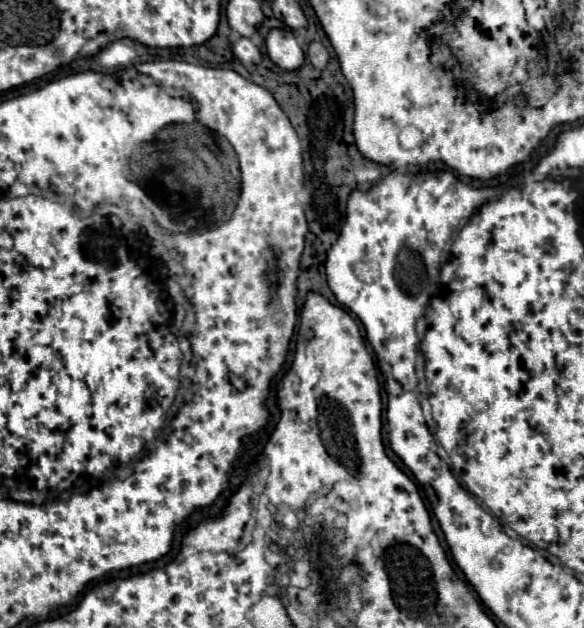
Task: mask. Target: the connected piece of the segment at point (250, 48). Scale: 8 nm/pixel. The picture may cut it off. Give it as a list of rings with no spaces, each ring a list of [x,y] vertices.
[[[240,37],[236,43],[232,41],[232,53],[242,61],[242,63],[260,63],[262,59],[262,53],[260,49],[246,37]]]

